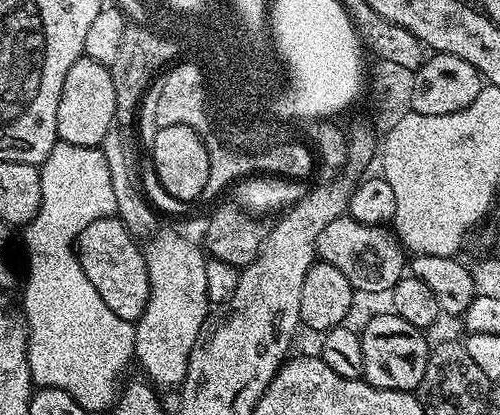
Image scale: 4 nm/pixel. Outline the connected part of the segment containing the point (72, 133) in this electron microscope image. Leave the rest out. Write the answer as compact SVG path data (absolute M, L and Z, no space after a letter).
M82 55L76 62L72 62L72 70L64 77L64 90L60 94L60 106L56 110L56 130L59 141L72 146L97 148L103 138L115 127L116 121L116 86L112 86L112 74L100 62L92 62L92 58Z

